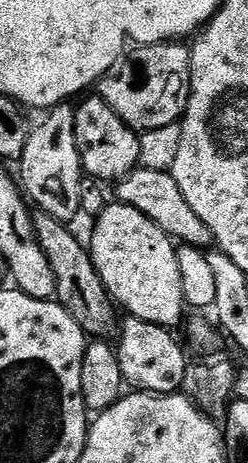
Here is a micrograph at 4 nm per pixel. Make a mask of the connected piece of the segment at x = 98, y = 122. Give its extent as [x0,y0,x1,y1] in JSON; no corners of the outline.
[75,96,140,184]

